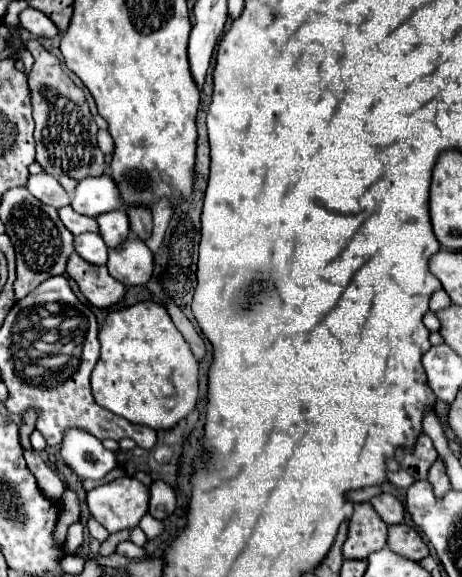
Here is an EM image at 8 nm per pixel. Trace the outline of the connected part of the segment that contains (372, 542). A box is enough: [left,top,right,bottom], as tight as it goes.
[344,502,388,560]

